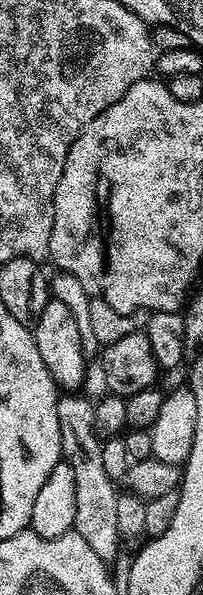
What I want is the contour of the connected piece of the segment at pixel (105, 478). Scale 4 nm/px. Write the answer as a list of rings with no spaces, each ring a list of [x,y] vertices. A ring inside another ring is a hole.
[[[61,394],[57,398],[57,413],[59,414],[59,438],[61,439],[61,454],[63,462],[71,466],[75,474],[75,522],[73,531],[99,554],[99,558],[112,562],[117,551],[123,548],[119,534],[119,525],[115,523],[115,502],[119,495],[118,485],[107,475],[103,466],[102,437],[98,436],[93,426],[95,414],[94,401],[81,394]]]

